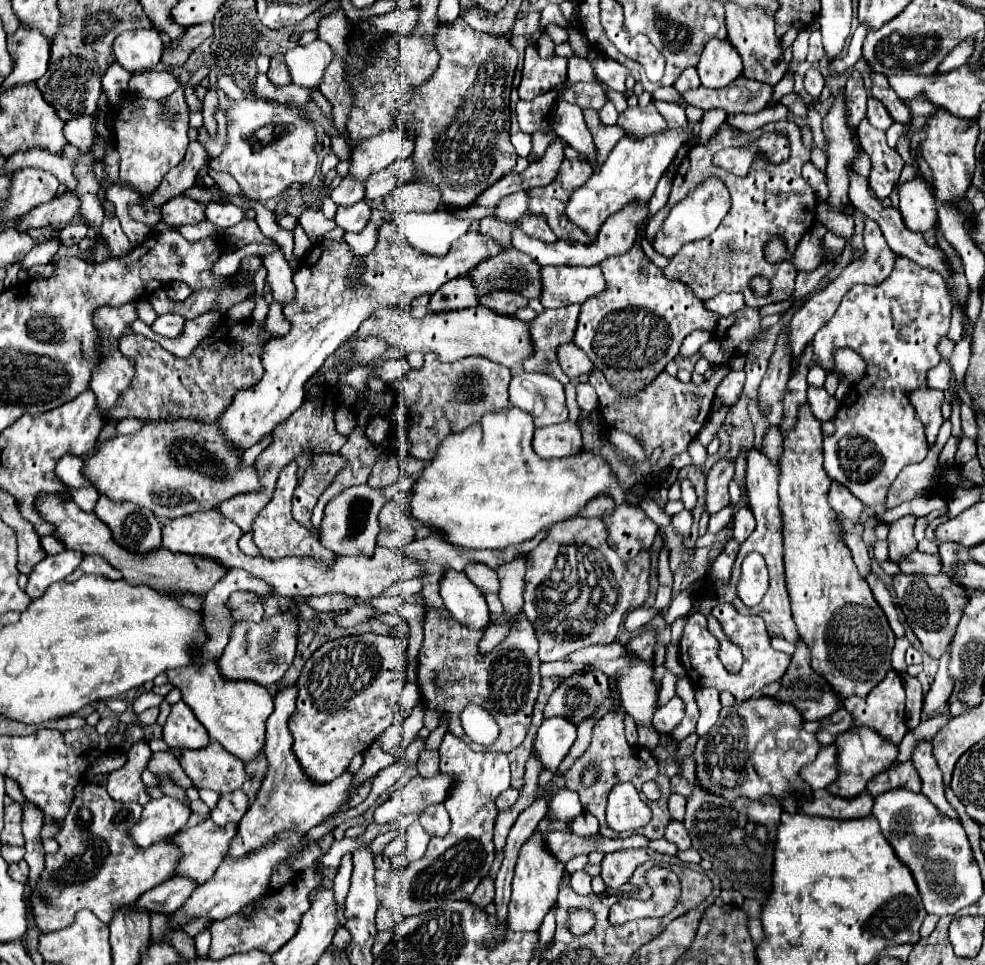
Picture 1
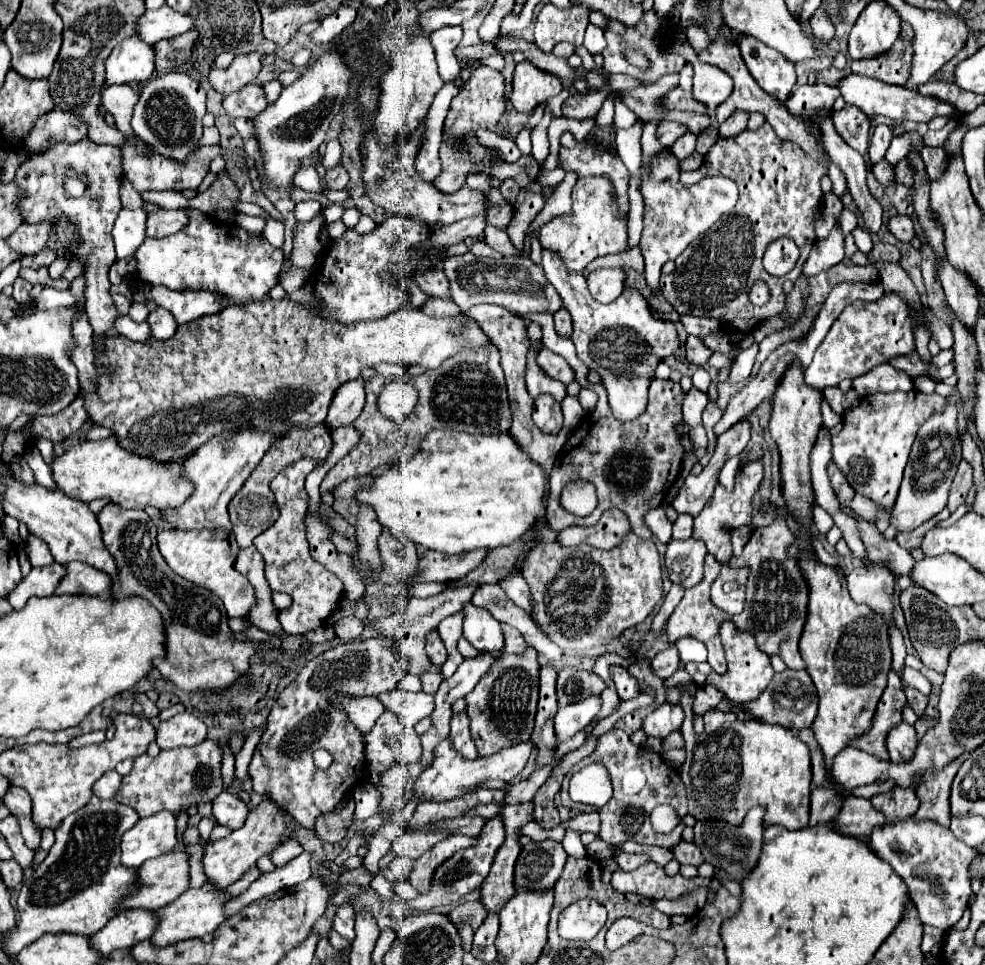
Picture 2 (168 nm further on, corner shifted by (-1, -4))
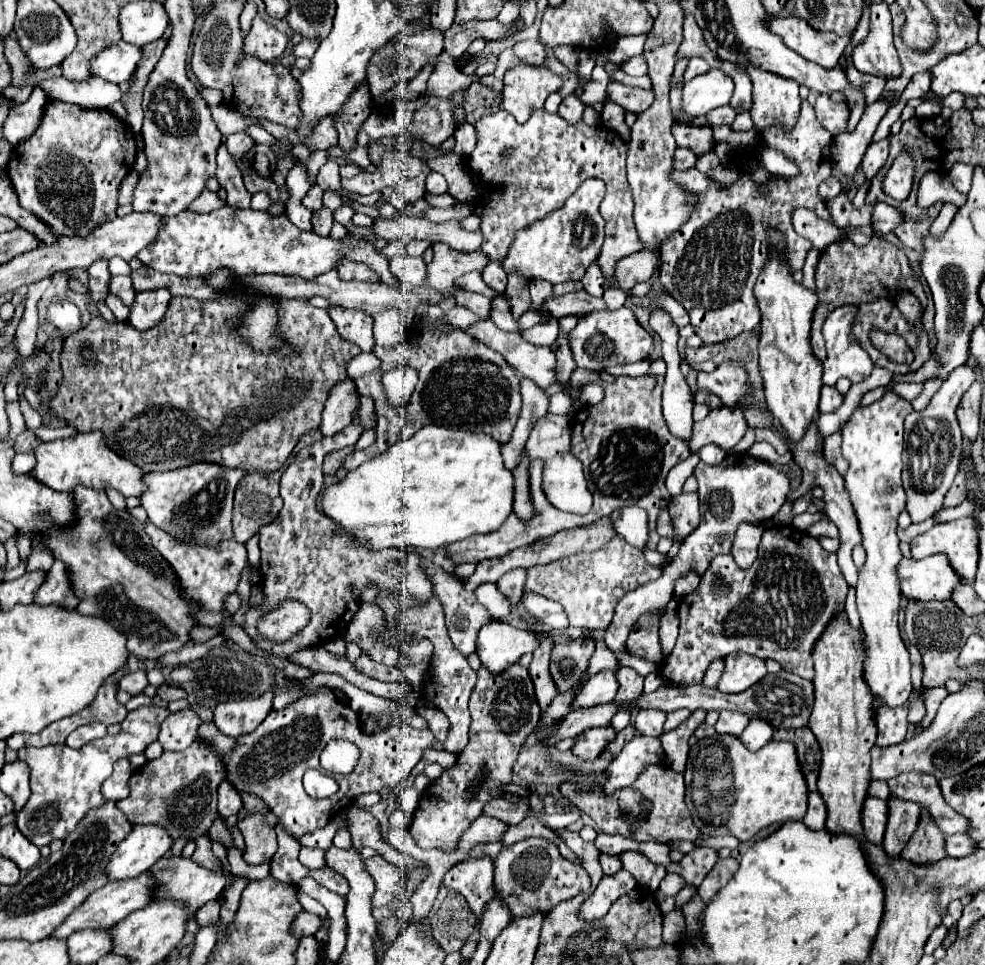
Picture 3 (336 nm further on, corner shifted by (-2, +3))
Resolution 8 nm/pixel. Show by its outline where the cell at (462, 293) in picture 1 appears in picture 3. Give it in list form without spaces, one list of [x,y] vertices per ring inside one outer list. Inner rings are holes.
[[[393,257],[389,261],[389,269],[391,273],[403,281],[403,283],[409,283],[409,285],[423,285],[427,275],[425,275],[425,261],[421,257]]]

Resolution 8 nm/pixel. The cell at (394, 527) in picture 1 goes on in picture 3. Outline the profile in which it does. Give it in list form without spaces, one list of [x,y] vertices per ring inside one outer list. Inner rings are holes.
[[[423,559],[423,567],[425,567],[425,573],[429,575],[429,581],[431,581],[433,591],[439,595],[439,599],[441,599],[441,603],[443,603],[445,623],[447,623],[449,637],[451,637],[453,645],[455,645],[463,655],[469,657],[469,655],[475,653],[475,649],[477,649],[477,631],[479,631],[481,627],[485,627],[485,623],[491,623],[493,617],[489,615],[489,611],[485,611],[485,607],[481,607],[481,603],[477,603],[473,591],[463,589],[463,583],[461,583],[461,581],[464,579],[460,577],[457,579],[457,574],[455,573],[457,564],[445,559],[442,564],[443,571],[443,569],[437,567],[433,561]]]

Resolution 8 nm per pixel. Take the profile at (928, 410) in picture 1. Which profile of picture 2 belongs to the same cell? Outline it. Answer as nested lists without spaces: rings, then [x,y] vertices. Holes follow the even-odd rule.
[[[890,364],[876,366],[868,374],[858,376],[852,382],[852,388],[860,396],[868,396],[868,394],[874,394],[874,392],[896,392],[896,388],[902,390],[902,392],[912,392],[914,390],[912,378],[906,372],[900,372]]]

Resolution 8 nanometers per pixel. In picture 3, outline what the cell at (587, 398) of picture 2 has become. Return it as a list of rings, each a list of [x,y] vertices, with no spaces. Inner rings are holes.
[[[591,383],[591,385],[583,387],[583,391],[581,391],[581,401],[583,401],[585,405],[597,405],[597,403],[603,401],[603,397],[605,397],[603,387],[597,385],[597,383]]]

